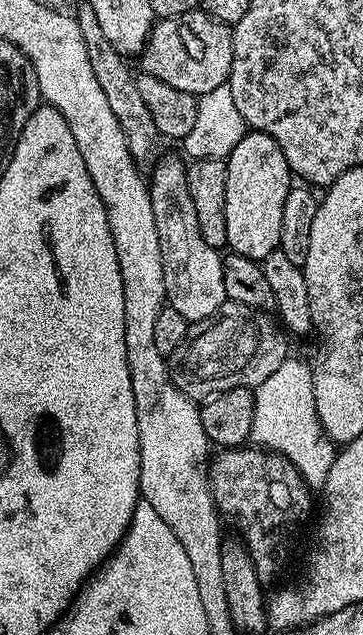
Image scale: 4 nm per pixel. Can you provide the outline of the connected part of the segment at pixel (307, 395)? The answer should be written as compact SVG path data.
M287 359L254 389L254 414L250 441L287 457L311 490L320 491L332 471L335 442L327 437L316 415L314 402L314 374L311 366L302 361Z

